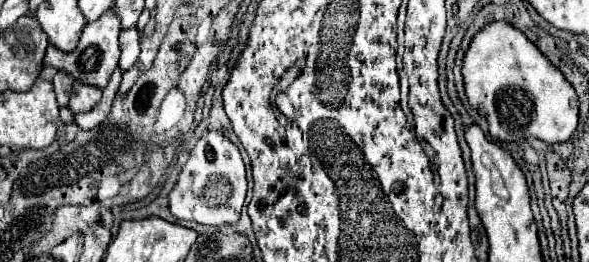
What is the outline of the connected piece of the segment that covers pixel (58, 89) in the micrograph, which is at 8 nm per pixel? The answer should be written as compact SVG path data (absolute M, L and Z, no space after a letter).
M57 72L57 76L53 78L53 86L55 86L55 96L57 96L59 108L67 108L69 106L71 84L73 84L73 78L69 78L69 74Z

